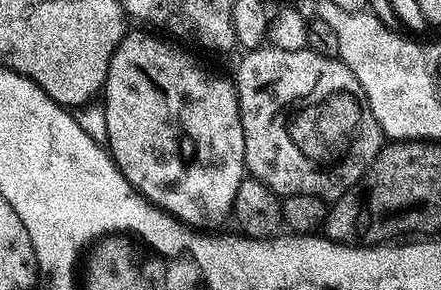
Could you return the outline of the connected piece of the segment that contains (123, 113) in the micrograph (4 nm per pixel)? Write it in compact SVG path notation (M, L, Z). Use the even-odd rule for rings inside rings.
M133 30L123 35L120 45L113 53L112 60L109 61L108 76L104 87L104 95L106 94L104 105L108 120L108 136L105 145L110 151L110 157L113 158L122 175L128 180L128 184L132 184L134 189L140 191L149 202L153 202L162 210L167 210L178 221L193 226L195 230L214 232L221 227L218 225L225 218L231 217L236 200L236 188L240 188L242 179L248 174L244 156L244 128L238 107L238 92L229 77L221 78L218 74L209 74L188 51L176 46L177 43L170 42L146 32L133 32Z

